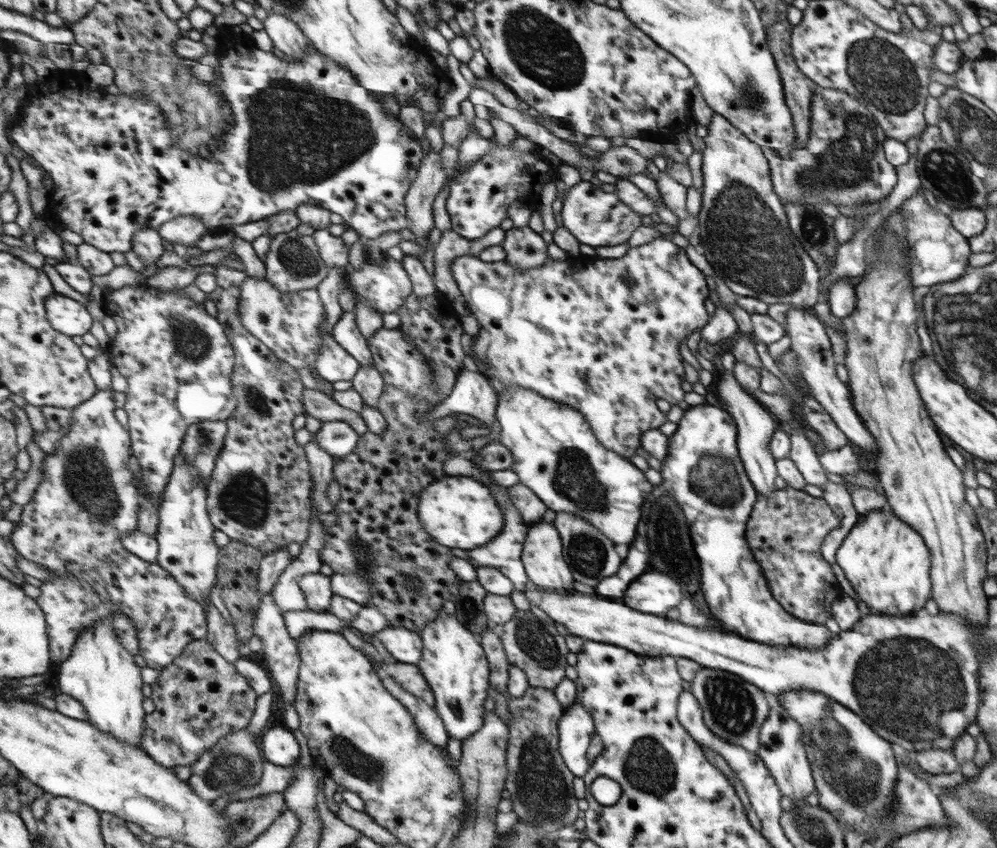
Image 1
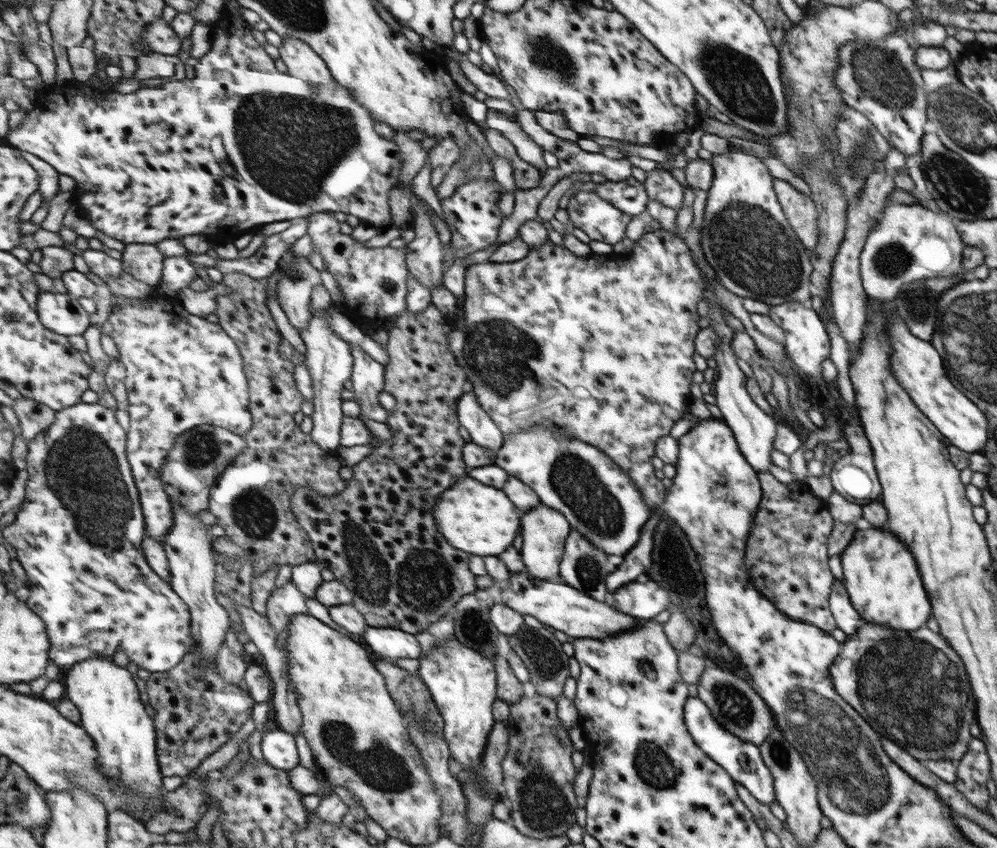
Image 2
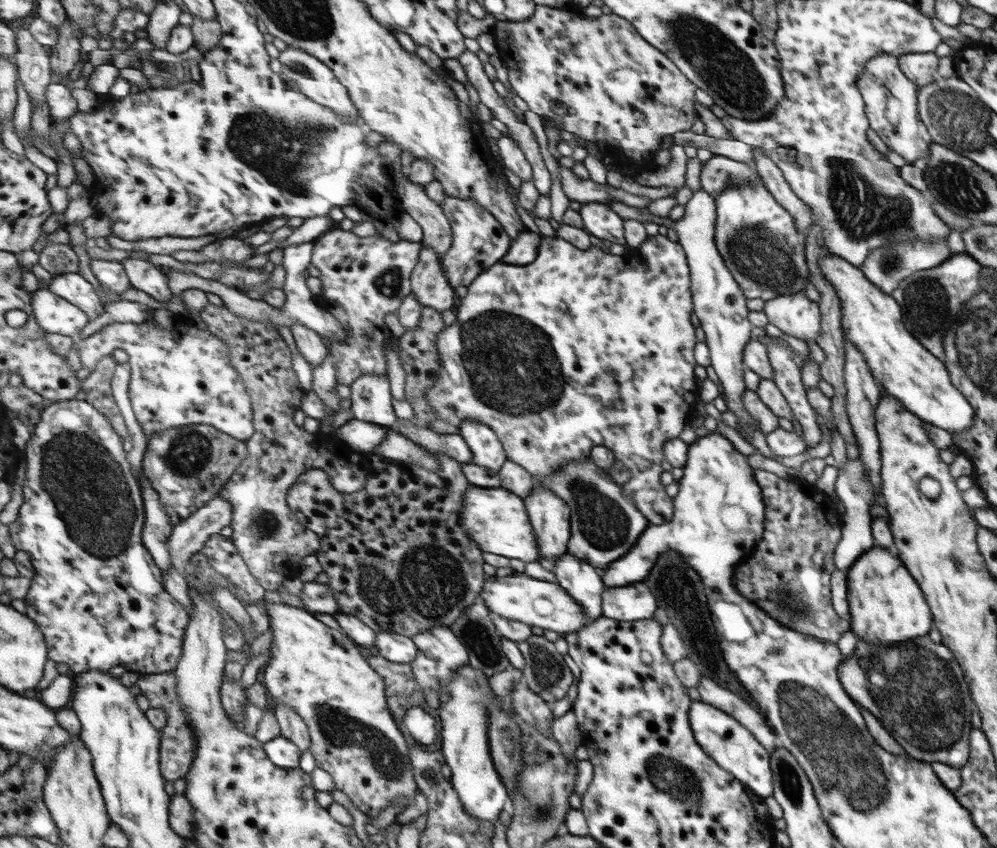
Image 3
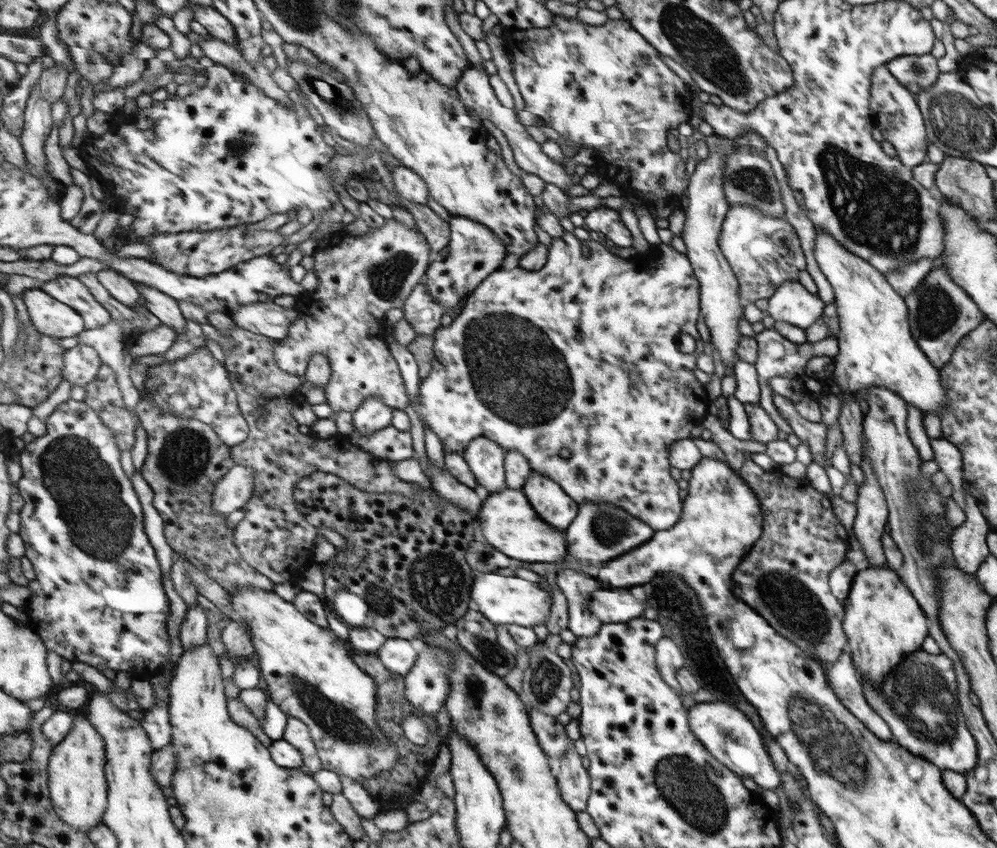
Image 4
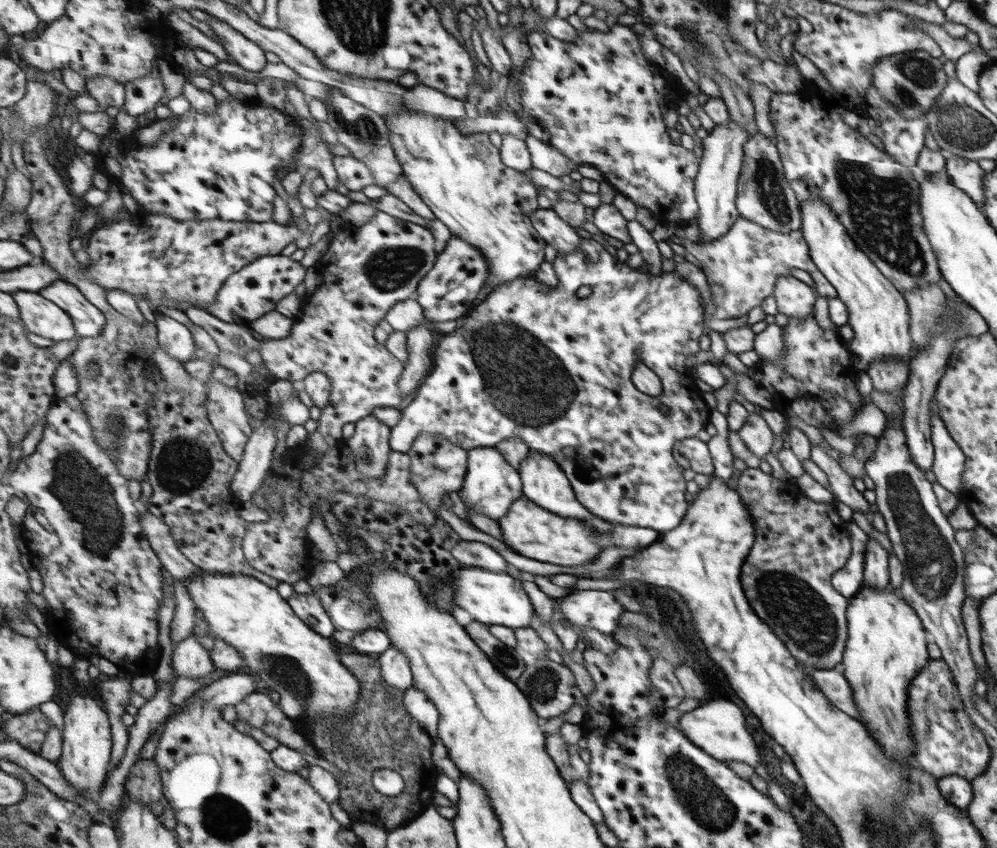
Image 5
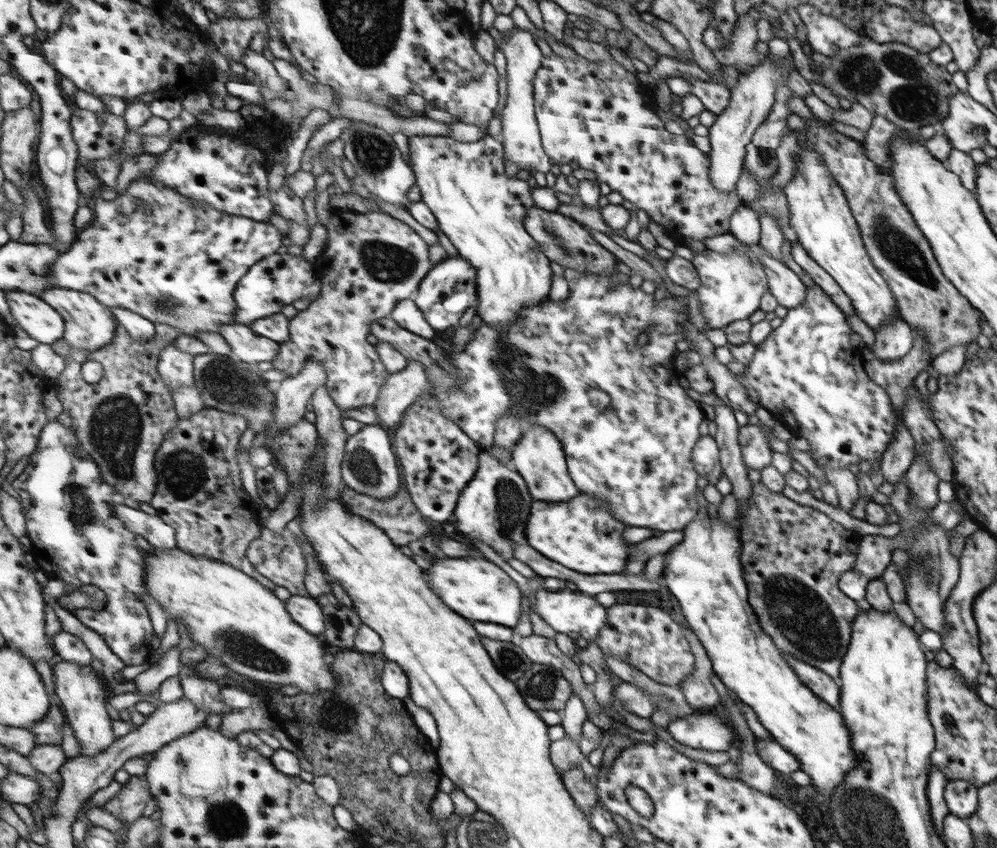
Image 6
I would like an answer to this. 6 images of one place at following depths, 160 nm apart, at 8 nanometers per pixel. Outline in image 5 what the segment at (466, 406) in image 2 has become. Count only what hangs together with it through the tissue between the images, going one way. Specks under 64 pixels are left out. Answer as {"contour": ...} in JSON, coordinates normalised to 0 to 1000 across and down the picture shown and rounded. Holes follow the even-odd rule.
{"contour":[[[481,527],[470,533],[470,552],[463,575],[470,600],[492,608],[499,616],[514,601],[515,593],[525,586],[523,558],[509,545],[497,527]]]}

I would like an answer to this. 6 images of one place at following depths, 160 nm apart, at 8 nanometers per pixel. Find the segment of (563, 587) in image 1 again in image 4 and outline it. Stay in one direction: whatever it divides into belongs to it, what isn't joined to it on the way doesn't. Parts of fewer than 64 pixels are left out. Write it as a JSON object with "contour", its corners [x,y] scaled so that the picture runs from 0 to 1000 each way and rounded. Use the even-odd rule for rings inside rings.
{"contour":[[[545,558],[531,559],[524,580],[540,607],[554,621],[565,627],[579,611],[580,594],[577,593],[556,566]]]}

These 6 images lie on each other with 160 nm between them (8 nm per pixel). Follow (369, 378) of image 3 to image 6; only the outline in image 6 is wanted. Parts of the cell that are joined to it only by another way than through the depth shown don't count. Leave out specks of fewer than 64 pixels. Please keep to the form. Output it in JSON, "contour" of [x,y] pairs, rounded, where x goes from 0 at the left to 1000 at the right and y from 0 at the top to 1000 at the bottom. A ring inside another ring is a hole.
{"contour":[[[380,500],[363,501],[360,509],[351,514],[346,524],[343,560],[345,568],[352,577],[382,591],[392,588],[394,584],[400,581],[404,559],[393,519],[393,509],[384,506],[384,502],[380,502]]]}

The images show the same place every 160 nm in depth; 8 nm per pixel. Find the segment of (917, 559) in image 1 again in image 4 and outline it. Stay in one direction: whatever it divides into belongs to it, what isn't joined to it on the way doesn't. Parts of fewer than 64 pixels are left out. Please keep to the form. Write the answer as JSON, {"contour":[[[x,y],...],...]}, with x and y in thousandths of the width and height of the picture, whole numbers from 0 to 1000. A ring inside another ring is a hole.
{"contour":[[[870,669],[861,672],[854,685],[850,699],[848,729],[845,741],[848,743],[854,781],[858,795],[870,807],[881,809],[888,797],[900,788],[907,774],[923,767],[930,750],[930,728],[925,716],[905,688],[900,675],[884,669]]]}

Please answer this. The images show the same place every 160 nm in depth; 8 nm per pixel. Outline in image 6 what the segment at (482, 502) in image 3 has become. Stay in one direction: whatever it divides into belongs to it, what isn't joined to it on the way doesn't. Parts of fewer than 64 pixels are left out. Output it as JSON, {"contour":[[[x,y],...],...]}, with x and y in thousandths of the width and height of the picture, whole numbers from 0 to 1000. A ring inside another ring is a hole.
{"contour":[[[581,581],[569,593],[533,593],[526,631],[533,632],[528,637],[533,646],[571,672],[581,677],[621,677],[629,663],[627,649],[631,642],[623,632],[629,621],[617,613],[608,599],[601,597],[599,590]]]}

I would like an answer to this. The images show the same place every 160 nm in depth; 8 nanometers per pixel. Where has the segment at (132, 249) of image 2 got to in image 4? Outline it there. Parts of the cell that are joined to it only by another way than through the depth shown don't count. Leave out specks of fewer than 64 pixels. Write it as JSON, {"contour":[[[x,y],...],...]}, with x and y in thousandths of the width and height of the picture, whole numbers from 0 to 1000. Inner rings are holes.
{"contour":[[[138,334],[137,340],[145,351],[147,363],[162,377],[162,382],[175,387],[179,397],[187,392],[189,380],[180,363],[180,354],[145,334]]]}

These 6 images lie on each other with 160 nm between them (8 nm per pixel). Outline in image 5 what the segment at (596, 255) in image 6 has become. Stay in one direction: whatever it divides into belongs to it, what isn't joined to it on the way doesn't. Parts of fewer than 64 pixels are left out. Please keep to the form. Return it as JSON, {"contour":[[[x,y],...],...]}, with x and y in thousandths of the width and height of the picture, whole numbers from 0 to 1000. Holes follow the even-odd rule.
{"contour":[[[539,246],[532,250],[530,256],[535,270],[558,297],[575,297],[582,290],[584,283],[579,274],[562,259],[555,246]]]}

